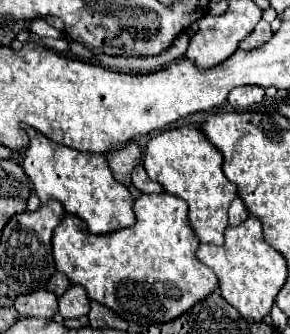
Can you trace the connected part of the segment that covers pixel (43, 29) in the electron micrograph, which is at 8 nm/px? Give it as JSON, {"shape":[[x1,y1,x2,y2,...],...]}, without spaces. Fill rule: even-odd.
{"shape":[[35,19,30,27,30,30,43,37,52,37,56,39,62,38,62,31,59,31,52,26,50,26,44,19]]}

